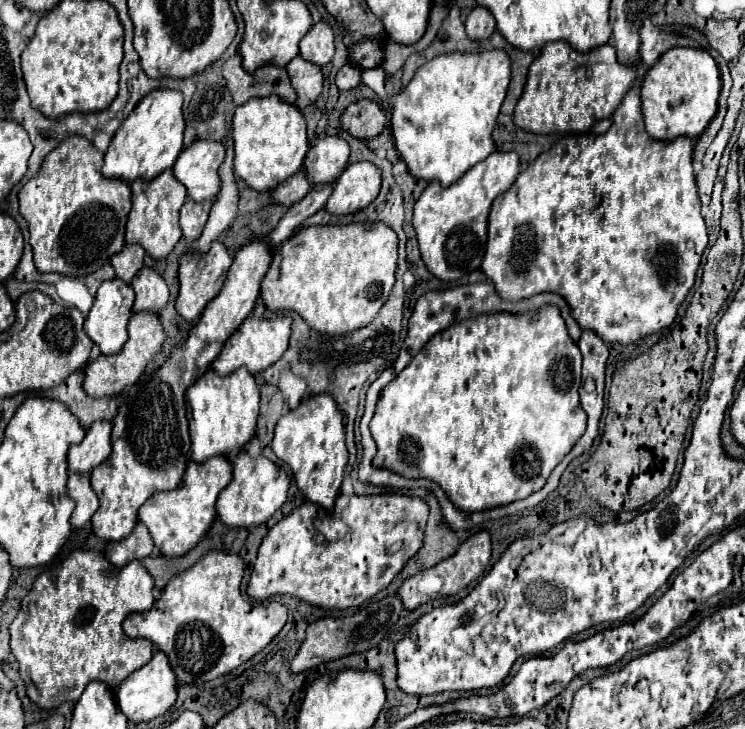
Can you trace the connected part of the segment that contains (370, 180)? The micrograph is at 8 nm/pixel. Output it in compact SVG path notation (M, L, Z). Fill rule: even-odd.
M372 162L350 164L336 182L326 210L330 214L352 214L364 210L380 192L380 168Z

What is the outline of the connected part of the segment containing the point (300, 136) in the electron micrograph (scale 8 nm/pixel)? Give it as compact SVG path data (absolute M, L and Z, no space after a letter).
M276 96L252 98L236 108L232 122L236 148L234 172L250 188L258 192L268 192L302 168L304 156L308 152L308 136L306 120L296 106L286 104Z

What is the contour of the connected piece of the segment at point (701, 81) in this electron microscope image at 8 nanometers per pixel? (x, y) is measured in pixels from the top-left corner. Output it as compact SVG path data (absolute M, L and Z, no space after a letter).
M672 48L646 72L642 80L642 112L646 132L662 142L680 136L698 138L718 110L720 70L716 60L700 48Z

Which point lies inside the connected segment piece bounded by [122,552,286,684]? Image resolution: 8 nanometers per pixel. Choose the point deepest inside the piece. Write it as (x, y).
(201, 622)

